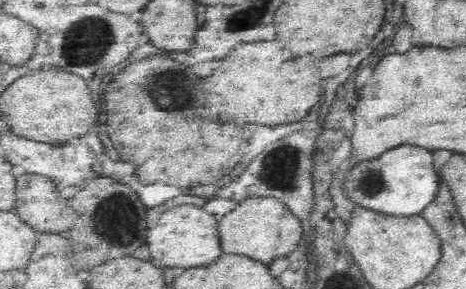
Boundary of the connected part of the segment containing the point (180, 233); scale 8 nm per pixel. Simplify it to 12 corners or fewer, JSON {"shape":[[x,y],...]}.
{"shape":[[183,204],[161,214],[155,266],[197,268],[221,250],[217,218]]}

